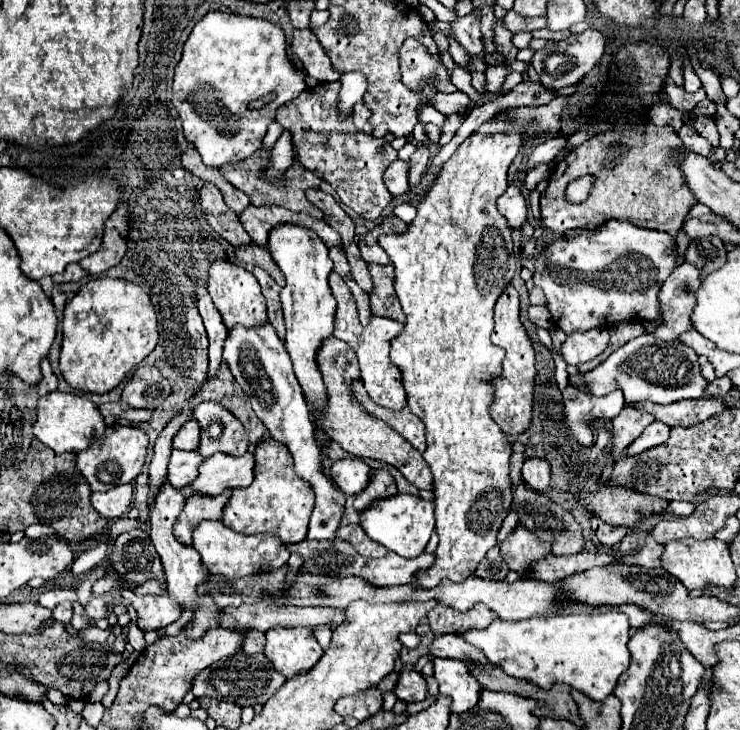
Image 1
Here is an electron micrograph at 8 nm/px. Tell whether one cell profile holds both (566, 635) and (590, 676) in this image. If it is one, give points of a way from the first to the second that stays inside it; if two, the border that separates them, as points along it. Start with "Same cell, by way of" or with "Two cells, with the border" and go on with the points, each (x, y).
Same cell, by way of (581, 656)

